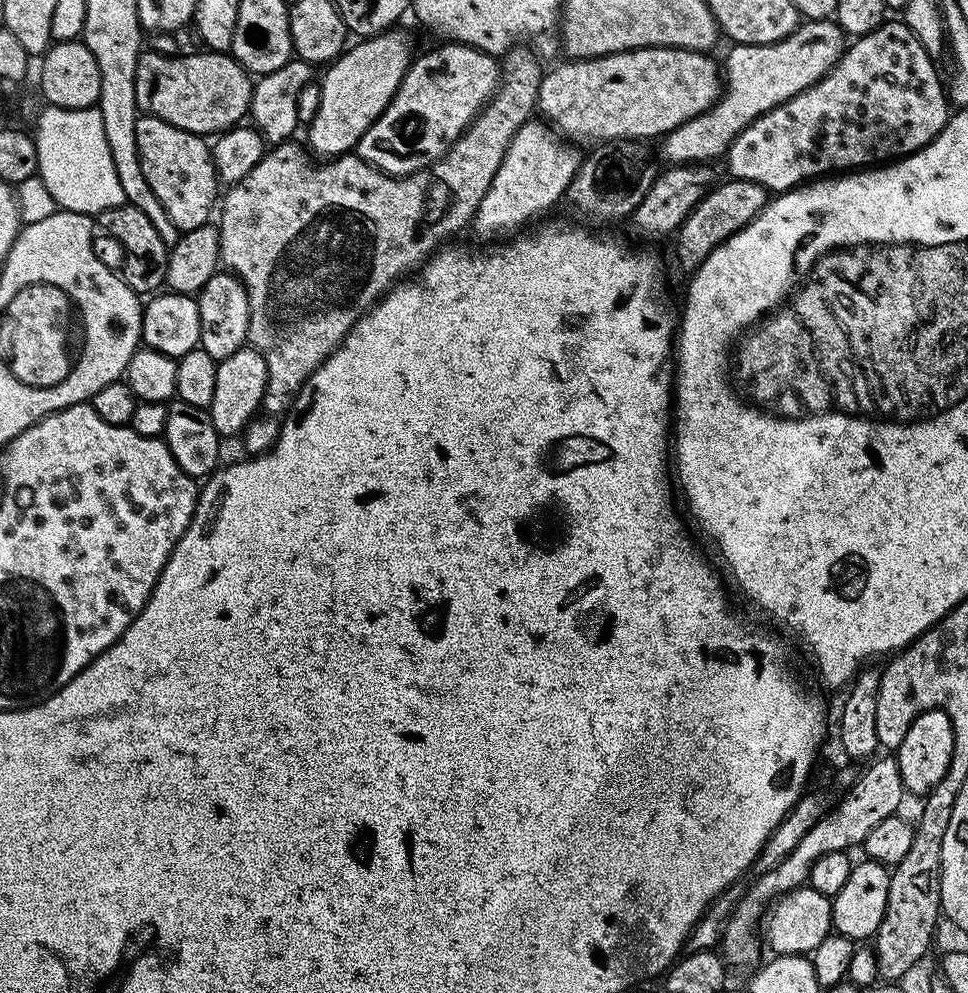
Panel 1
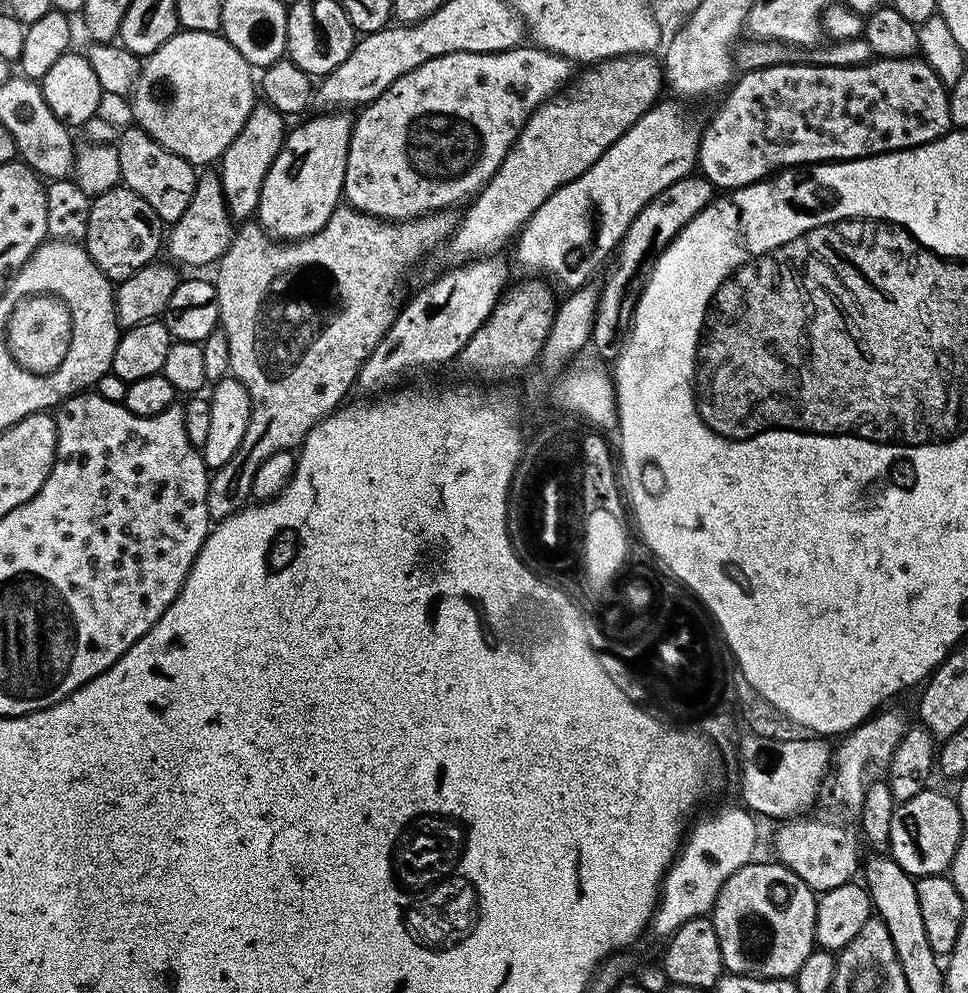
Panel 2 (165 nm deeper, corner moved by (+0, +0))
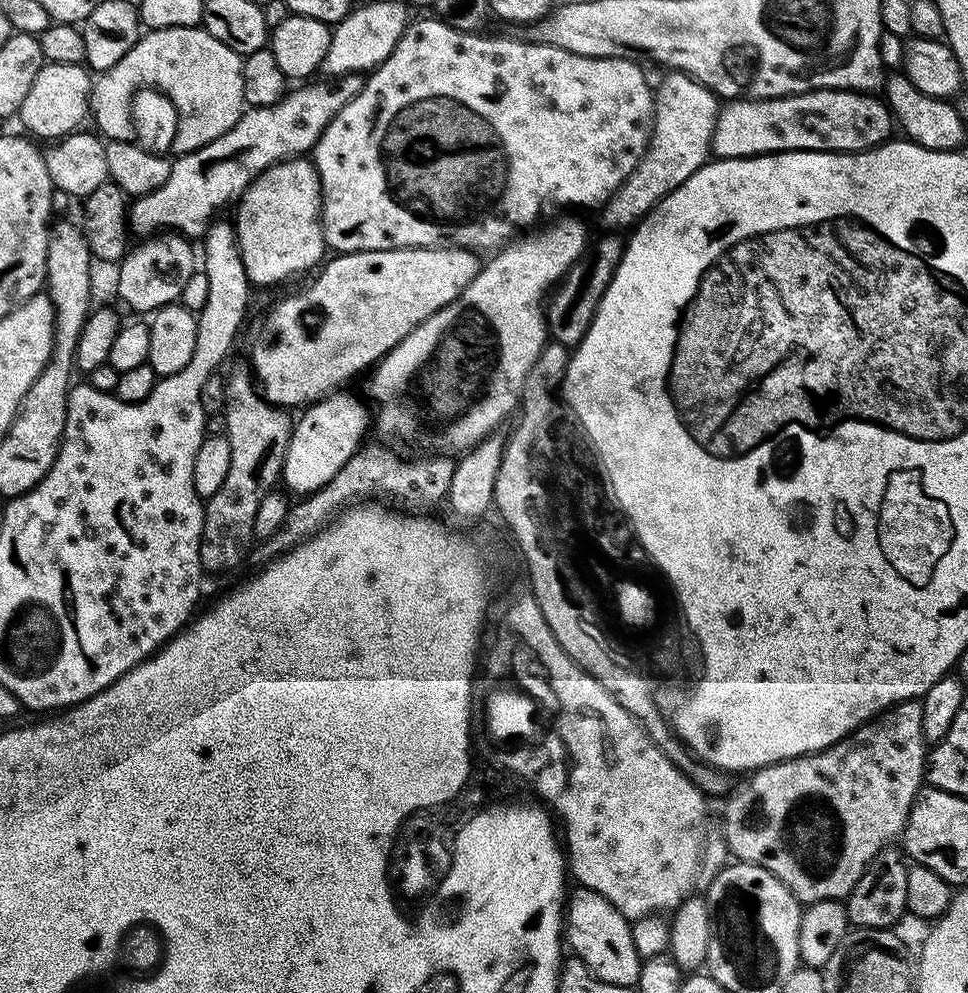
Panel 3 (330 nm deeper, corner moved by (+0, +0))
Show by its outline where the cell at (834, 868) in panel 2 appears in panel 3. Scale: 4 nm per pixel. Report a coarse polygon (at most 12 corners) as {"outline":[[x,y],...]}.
{"outline":[[920,700],[753,771],[722,837],[843,901],[926,780]]}

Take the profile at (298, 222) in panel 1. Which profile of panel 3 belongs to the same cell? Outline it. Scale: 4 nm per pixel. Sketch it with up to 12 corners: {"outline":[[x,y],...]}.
{"outline":[[251,371],[226,380],[230,470],[204,505],[200,562],[224,572],[253,543],[294,425]]}

